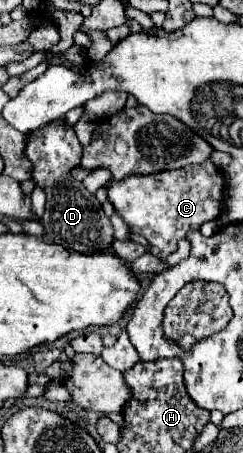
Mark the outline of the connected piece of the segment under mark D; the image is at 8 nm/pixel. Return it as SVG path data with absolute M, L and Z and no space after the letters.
M55 120L53 124L47 124L45 128L39 128L29 134L27 158L33 162L33 180L37 186L41 186L47 194L45 214L41 218L41 224L45 228L45 240L57 242L65 246L67 250L79 252L79 254L97 254L105 252L113 242L113 228L109 218L103 214L103 208L95 194L87 192L79 180L71 178L71 170L79 166L83 148L73 132L73 128L65 126L63 120Z

